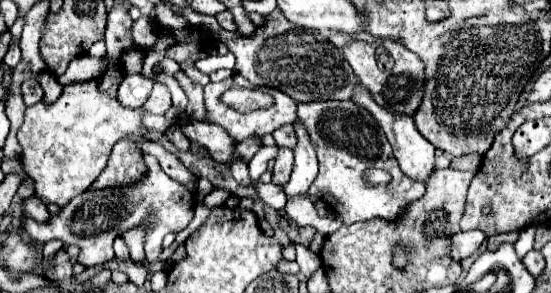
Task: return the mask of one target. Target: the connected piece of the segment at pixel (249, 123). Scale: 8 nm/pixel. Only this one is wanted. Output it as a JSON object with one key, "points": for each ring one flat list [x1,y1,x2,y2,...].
{"points":[[231,76,231,78,223,80,223,82,217,82,217,84,215,84,215,82,209,82,209,84,205,86,205,114,207,114,205,122,209,122,209,124,219,124,221,128,225,128,227,134,229,134,237,144,243,142,243,140,247,140,247,138,261,138,261,136,265,136,265,134,271,134,275,128,279,128,279,126,283,126,283,124,293,124,293,122,295,122,297,102,293,102,293,100,291,100,287,94,283,94,281,90,273,90,273,88,263,88,265,92,269,92,269,94,275,98,275,104,273,104,271,108,265,108,265,110,253,110,253,112,249,112,249,114,241,114,241,112,231,110,229,106,221,104,221,102,219,102,221,94,223,94,225,90,233,88,235,84,255,88,255,86,251,86,243,76]]}

